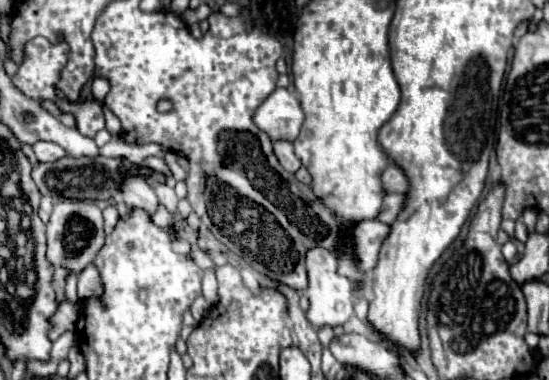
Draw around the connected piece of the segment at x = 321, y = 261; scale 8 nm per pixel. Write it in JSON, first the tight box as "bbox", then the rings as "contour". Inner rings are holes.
{"bbox":[305,247,353,329],"contour":[[[313,247],[311,251],[307,251],[305,255],[305,267],[307,267],[307,275],[309,275],[309,287],[307,287],[307,295],[309,295],[309,311],[307,311],[307,319],[315,329],[321,329],[323,325],[343,325],[351,313],[353,313],[353,285],[347,277],[341,277],[337,273],[337,259],[331,251],[323,249],[323,247]]]}

